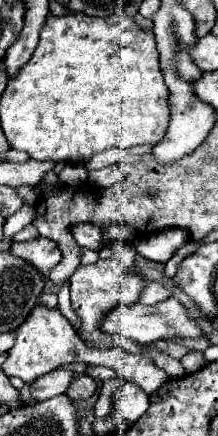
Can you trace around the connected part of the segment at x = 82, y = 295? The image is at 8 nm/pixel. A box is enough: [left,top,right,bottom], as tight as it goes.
[70,260,184,376]

